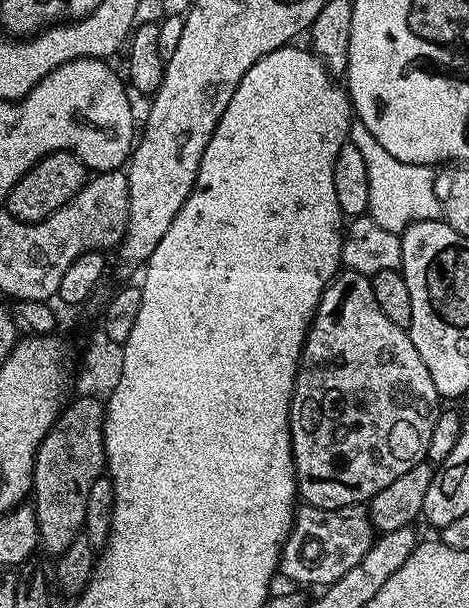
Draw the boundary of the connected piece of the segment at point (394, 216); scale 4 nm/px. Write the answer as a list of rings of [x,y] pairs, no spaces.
[[[357,119],[351,122],[349,144],[361,151],[365,159],[365,168],[369,174],[369,207],[367,213],[385,231],[402,234],[413,223],[418,221],[437,221],[443,216],[443,208],[437,199],[435,190],[436,170],[430,165],[401,163],[394,155],[389,155],[381,143]]]

